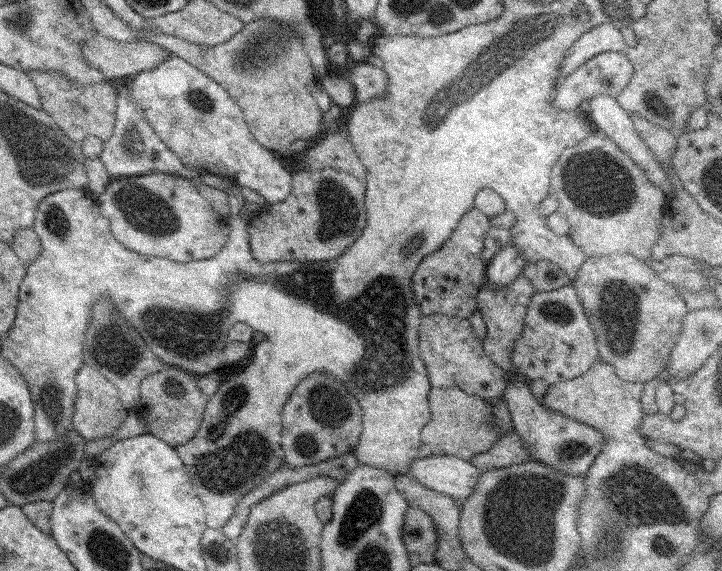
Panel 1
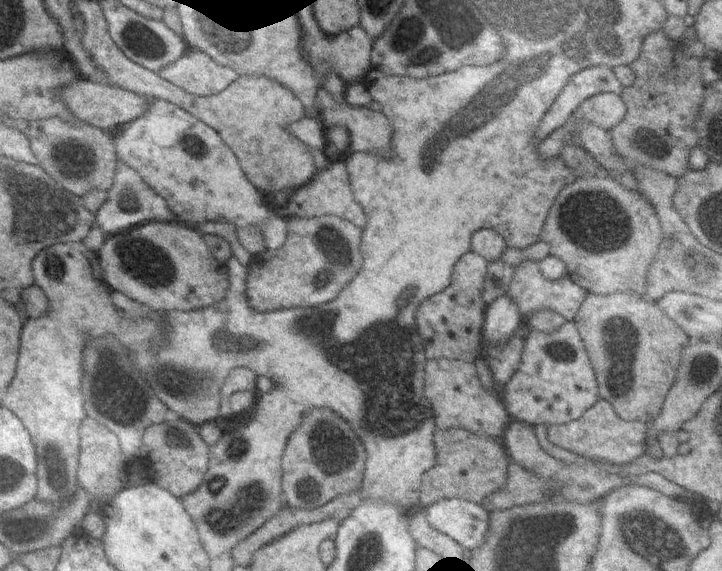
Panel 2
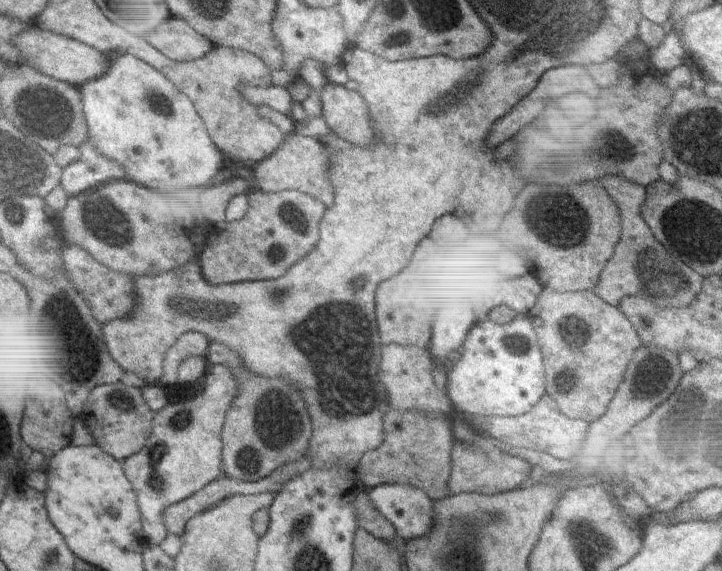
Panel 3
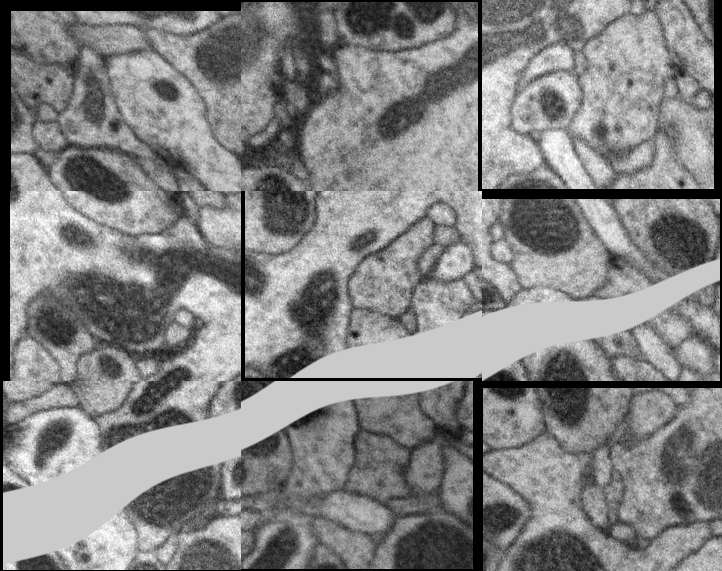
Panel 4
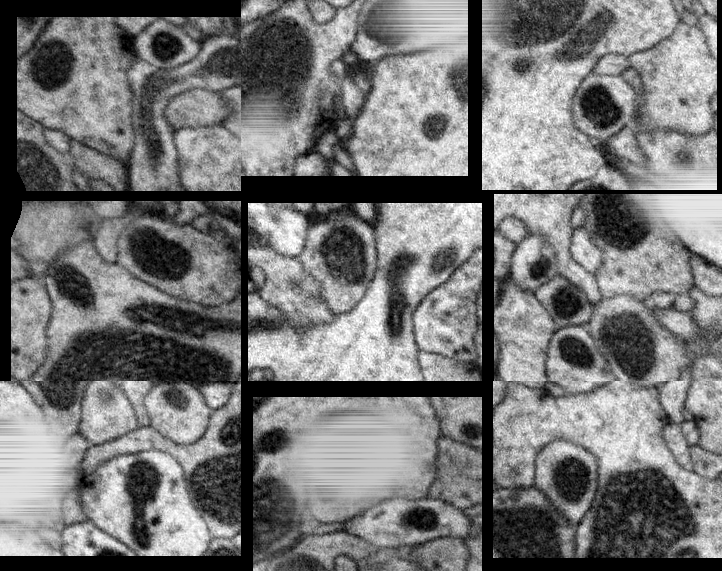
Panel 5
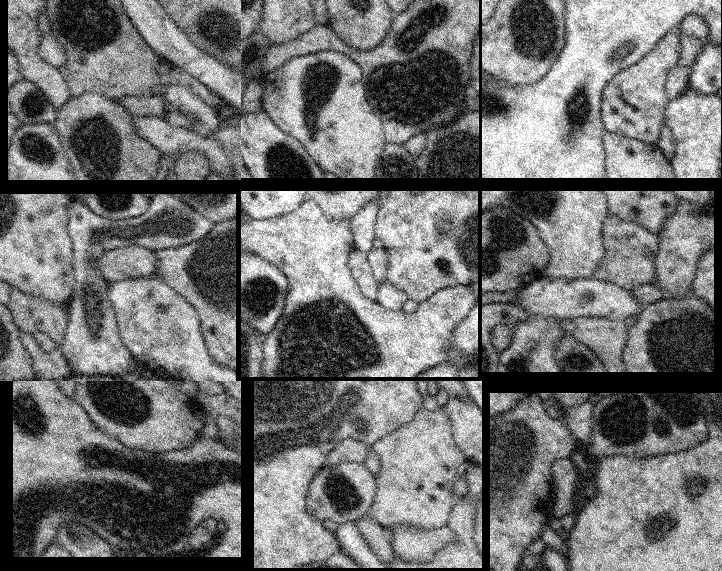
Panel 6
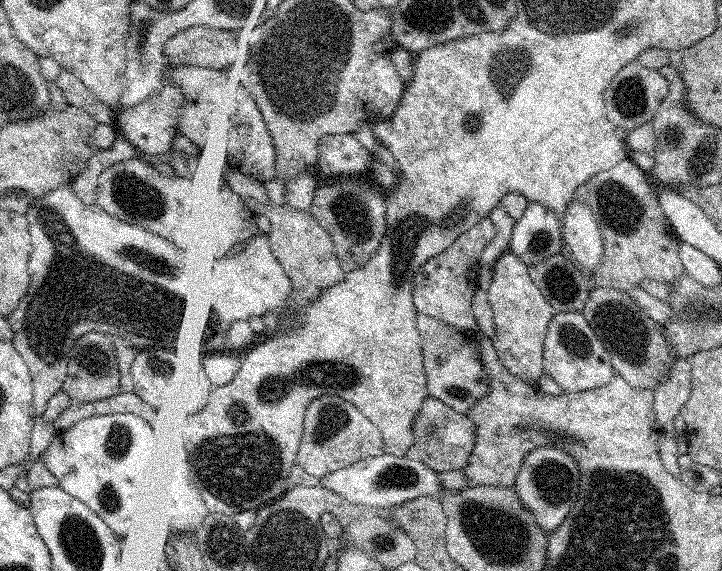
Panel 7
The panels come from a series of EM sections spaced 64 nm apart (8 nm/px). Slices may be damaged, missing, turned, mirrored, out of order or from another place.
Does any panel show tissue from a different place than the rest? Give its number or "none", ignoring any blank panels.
none

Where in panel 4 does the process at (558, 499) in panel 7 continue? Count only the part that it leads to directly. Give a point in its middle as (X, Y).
(488, 507)

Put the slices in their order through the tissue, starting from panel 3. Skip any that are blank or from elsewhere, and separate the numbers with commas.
3, 2, 1, 4, 6, 5, 7

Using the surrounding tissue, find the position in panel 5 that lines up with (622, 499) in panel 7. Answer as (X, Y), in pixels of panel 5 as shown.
(637, 492)

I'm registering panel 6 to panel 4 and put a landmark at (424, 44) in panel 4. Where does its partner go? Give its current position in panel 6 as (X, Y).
(683, 451)

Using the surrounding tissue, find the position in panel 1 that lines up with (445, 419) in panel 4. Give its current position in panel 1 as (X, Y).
(511, 365)

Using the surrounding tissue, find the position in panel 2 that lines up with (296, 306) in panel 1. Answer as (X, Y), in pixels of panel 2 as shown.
(297, 352)

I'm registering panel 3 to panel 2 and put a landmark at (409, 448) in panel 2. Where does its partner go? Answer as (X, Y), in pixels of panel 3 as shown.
(354, 429)

